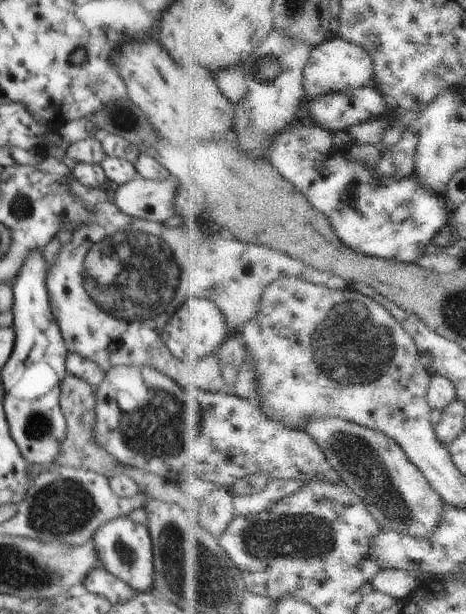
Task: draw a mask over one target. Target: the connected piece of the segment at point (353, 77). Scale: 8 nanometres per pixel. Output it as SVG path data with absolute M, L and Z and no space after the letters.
M335 34L312 51L312 60L306 73L306 102L321 95L329 95L333 91L349 91L349 89L366 87L374 80L375 72L375 59L365 47L339 38Z

